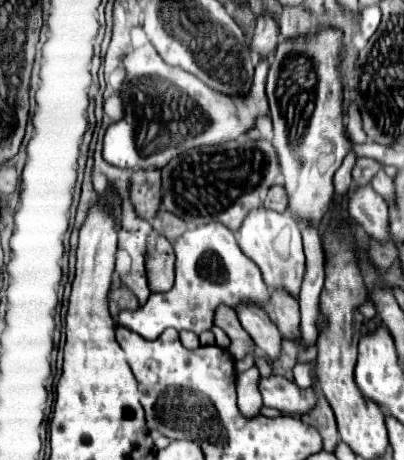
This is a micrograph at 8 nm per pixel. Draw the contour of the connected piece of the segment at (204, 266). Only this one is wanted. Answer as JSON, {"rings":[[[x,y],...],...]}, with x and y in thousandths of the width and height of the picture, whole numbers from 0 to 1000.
{"rings":[[[540,483],[480,496],[446,513],[431,530],[436,548],[436,613],[416,635],[376,635],[366,657],[342,674],[307,674],[292,687],[292,704],[312,709],[347,730],[371,739],[391,735],[411,713],[431,713],[441,722],[470,717],[480,726],[500,726],[525,717],[530,678],[545,661],[584,670],[599,657],[624,657],[649,665],[668,635],[658,617],[649,617],[644,583],[604,557],[594,535],[584,530],[579,509]]]}

